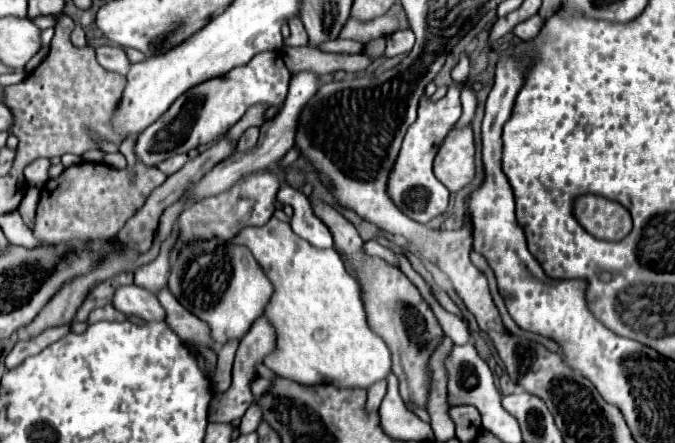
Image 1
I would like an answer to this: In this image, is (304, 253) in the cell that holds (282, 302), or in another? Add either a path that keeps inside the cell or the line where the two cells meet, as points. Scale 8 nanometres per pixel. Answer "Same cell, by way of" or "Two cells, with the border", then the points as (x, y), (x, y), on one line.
Same cell, by way of (296, 278)

